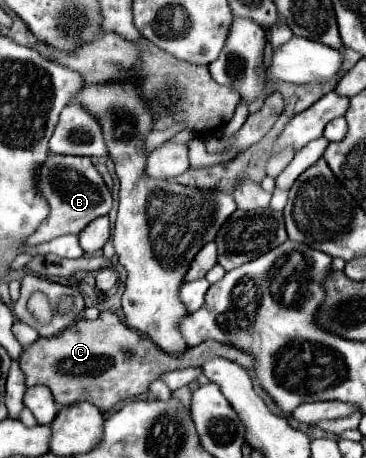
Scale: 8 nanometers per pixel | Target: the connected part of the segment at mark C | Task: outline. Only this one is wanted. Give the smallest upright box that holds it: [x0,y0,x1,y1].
[19,311,255,413]

